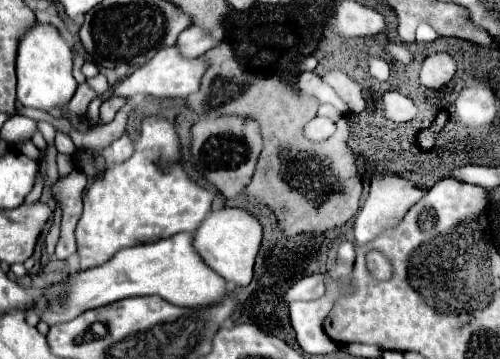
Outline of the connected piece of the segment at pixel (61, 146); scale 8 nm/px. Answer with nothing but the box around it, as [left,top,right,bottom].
[56,132,76,156]

